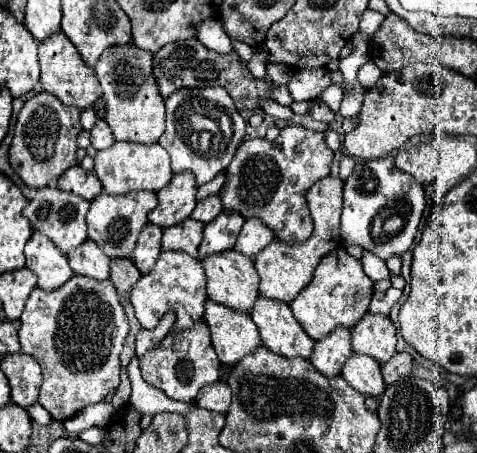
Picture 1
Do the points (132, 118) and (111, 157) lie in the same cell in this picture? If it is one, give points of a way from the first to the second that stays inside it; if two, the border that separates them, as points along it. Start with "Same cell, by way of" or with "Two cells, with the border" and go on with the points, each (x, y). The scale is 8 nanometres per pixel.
Two cells, with the border (115, 141), (135, 142), (141, 145), (159, 143)

